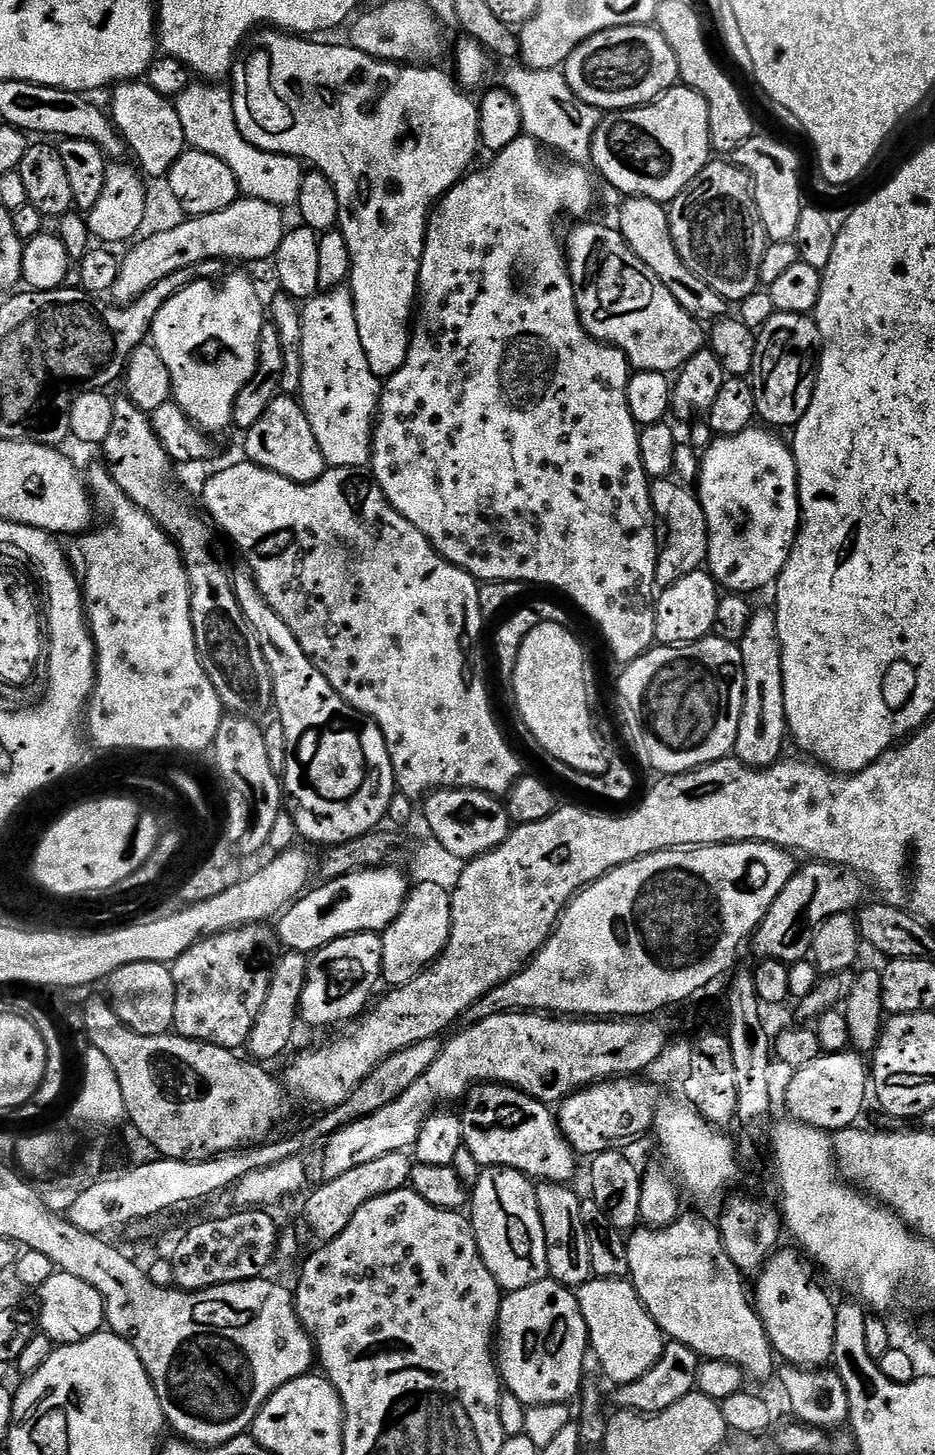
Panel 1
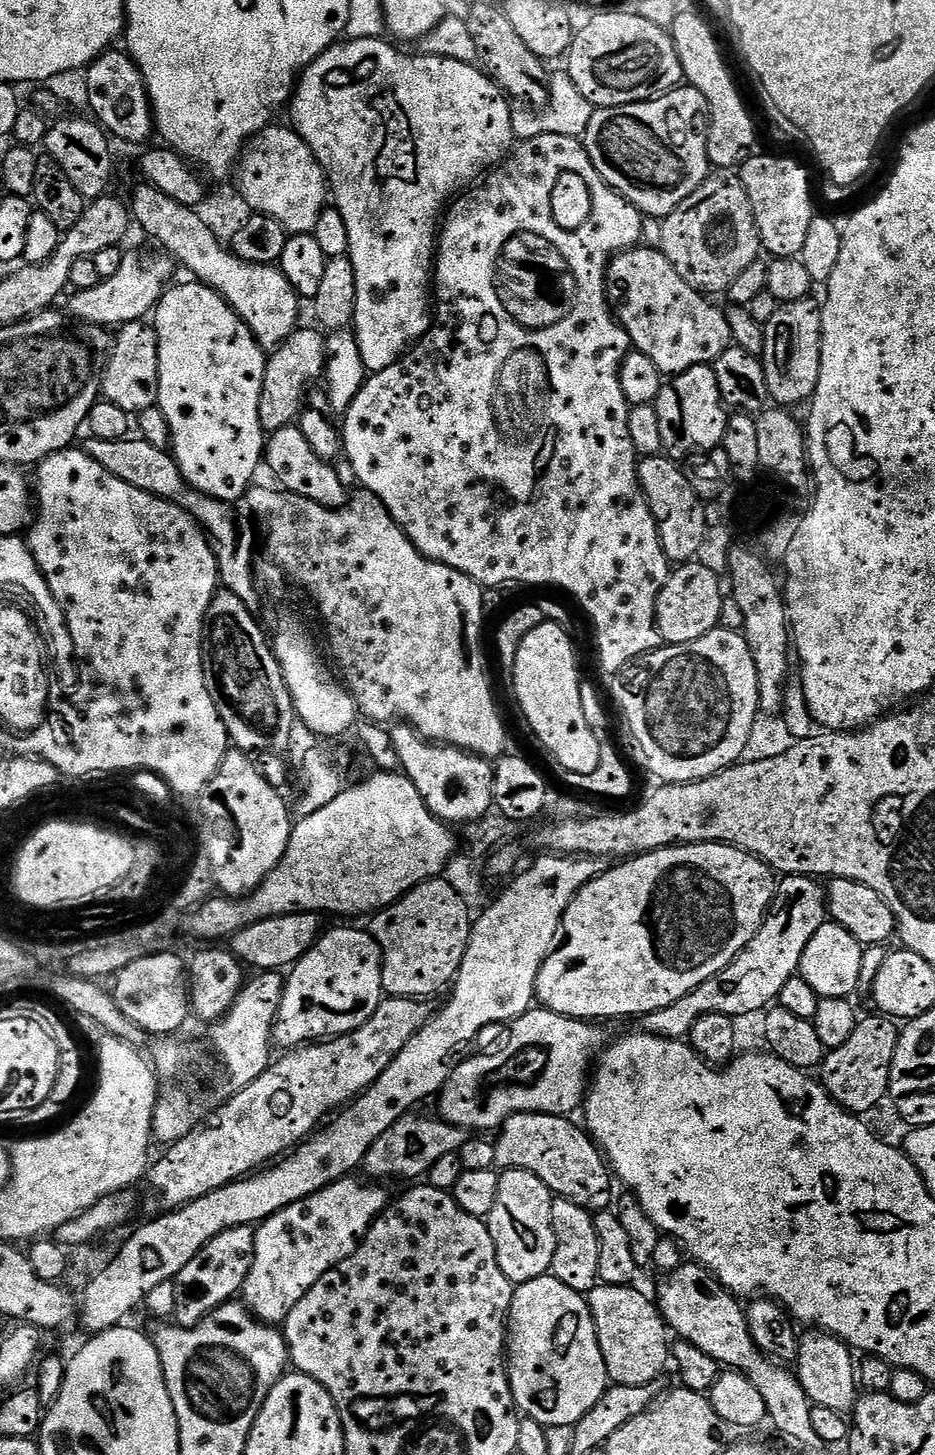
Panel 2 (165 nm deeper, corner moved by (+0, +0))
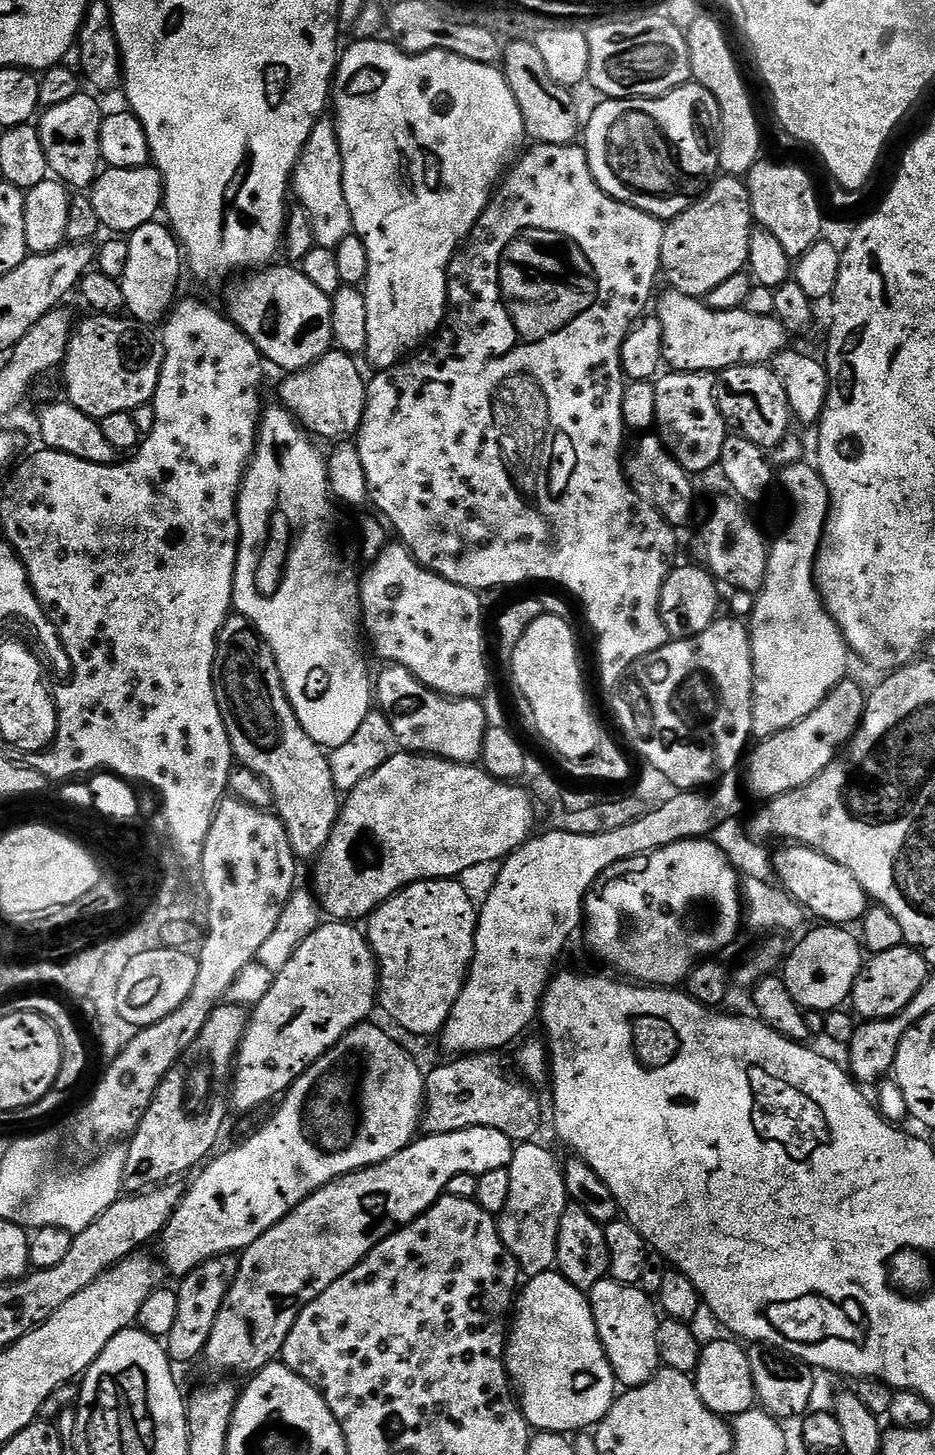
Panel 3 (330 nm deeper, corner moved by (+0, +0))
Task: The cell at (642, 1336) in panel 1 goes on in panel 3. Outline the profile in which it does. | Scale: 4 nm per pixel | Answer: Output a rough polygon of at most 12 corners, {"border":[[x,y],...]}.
{"border":[[635,1284],[590,1290],[598,1338],[625,1389],[661,1367],[661,1317]]}

